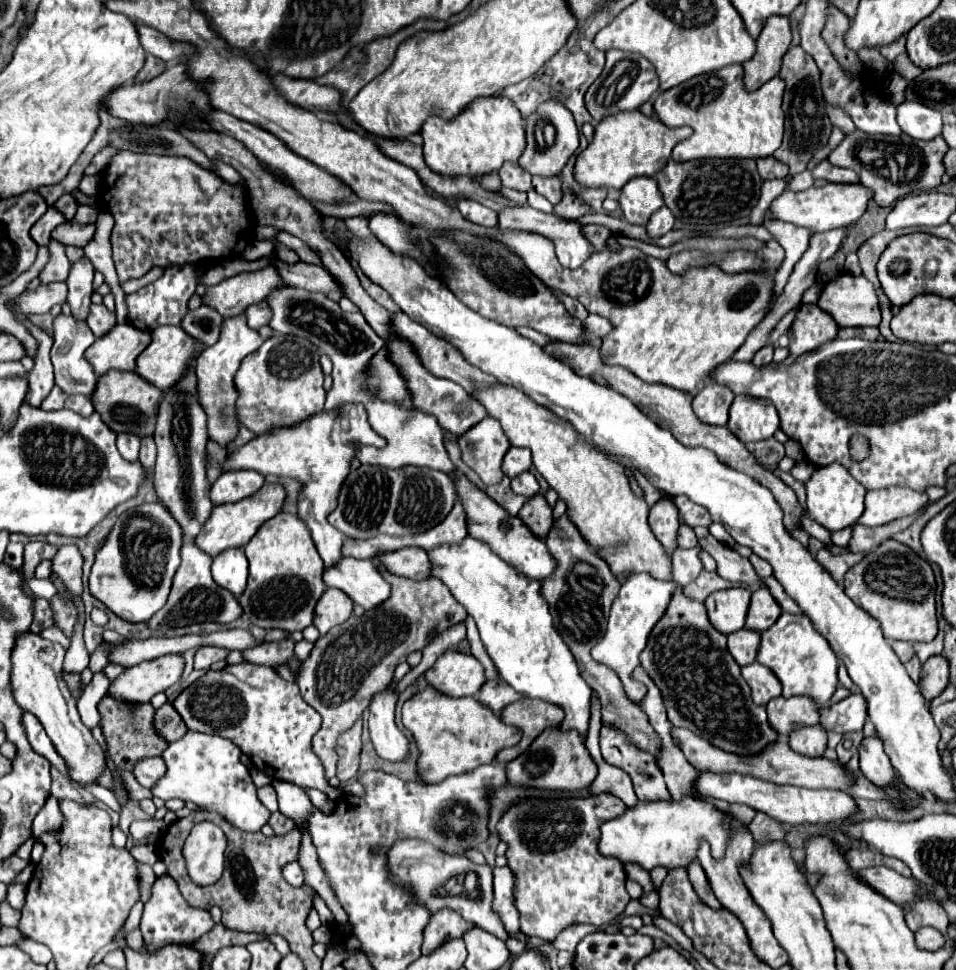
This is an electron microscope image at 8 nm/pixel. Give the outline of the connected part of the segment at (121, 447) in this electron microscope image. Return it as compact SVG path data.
M121 432L121 436L117 436L117 450L121 452L121 456L129 462L135 462L139 456L139 436L133 436L131 432Z

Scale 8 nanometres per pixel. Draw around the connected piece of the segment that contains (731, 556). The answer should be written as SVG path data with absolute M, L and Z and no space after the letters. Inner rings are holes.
M707 536L701 540L701 548L707 550L715 562L717 562L717 574L729 582L743 582L743 584L763 584L761 578L757 578L757 572L753 572L753 564L749 564L747 558L737 554L733 548L717 542L713 536Z

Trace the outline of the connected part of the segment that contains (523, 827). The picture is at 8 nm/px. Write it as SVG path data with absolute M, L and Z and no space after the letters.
M613 794L585 796L585 798L559 798L559 800L525 800L513 806L499 822L497 832L501 840L509 844L507 860L509 868L517 874L517 890L515 902L521 914L521 932L527 936L539 936L545 940L553 940L563 928L579 922L587 922L593 926L609 924L617 918L627 902L631 900L625 882L627 874L623 870L621 860L613 856L603 856L599 852L601 824L613 820L627 812L627 806L621 798Z

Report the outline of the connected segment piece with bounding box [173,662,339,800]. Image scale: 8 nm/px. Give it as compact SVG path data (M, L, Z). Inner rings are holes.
M243 662L225 666L223 670L209 670L185 688L173 706L189 730L233 740L243 754L271 778L301 788L317 788L331 800L339 796L339 792L327 784L323 766L311 750L311 738L321 728L321 716L301 698L297 684L285 682L273 668Z

